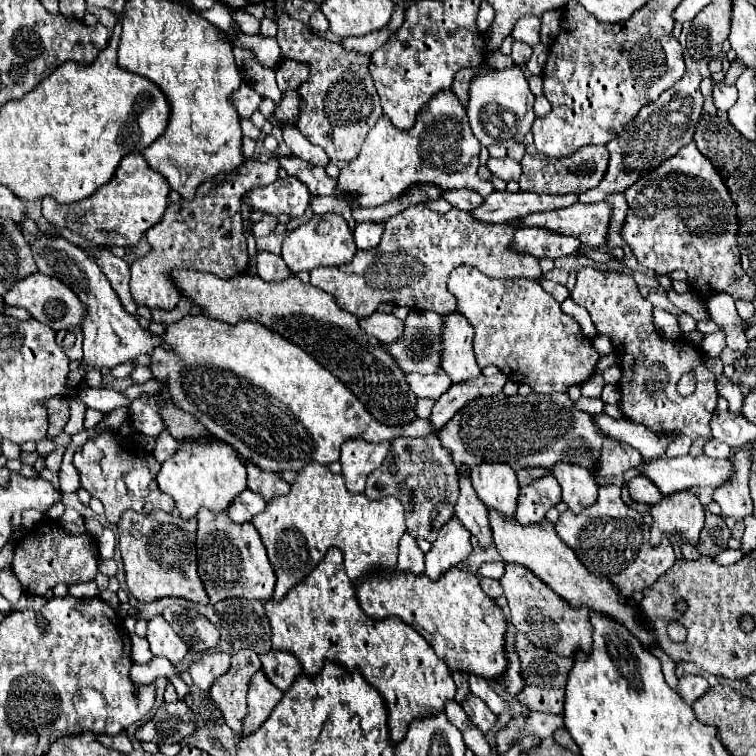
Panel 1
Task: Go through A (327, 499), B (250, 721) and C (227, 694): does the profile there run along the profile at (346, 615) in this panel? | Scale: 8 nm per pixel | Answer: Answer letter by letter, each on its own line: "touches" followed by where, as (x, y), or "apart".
A: touches (314, 568)
B: touches (270, 681)
C: touches (259, 661)

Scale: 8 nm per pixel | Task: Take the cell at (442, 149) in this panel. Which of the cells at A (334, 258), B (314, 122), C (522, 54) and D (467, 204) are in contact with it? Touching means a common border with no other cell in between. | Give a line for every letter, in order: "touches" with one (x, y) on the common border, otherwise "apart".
A: apart
B: touches (364, 139)
C: apart
D: touches (466, 188)

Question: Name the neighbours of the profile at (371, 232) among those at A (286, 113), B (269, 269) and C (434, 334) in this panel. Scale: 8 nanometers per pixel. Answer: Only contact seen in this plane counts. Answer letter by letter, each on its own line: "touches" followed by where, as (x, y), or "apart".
A: apart
B: apart
C: apart

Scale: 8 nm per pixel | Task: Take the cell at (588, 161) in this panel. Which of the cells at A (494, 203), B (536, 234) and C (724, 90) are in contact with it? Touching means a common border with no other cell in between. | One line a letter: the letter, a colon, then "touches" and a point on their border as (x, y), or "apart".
A: touches (547, 193)
B: apart
C: apart

